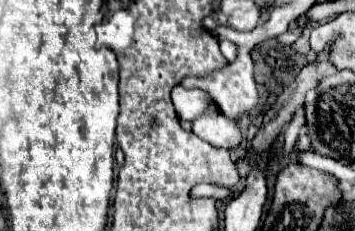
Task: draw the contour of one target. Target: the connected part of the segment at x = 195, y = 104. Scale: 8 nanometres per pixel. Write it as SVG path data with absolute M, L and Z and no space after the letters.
M174 87L172 89L172 103L176 107L176 113L184 121L194 121L200 115L208 111L208 107L214 105L212 97L202 89L184 89Z

